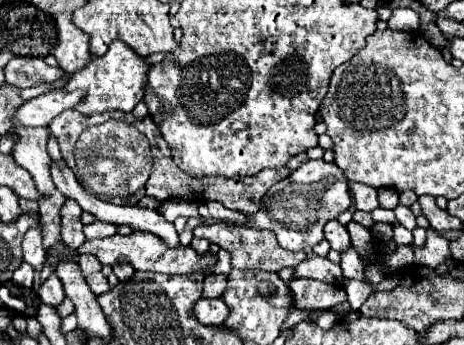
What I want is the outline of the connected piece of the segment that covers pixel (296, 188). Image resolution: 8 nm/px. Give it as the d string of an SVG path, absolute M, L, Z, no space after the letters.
M309 159L295 173L291 173L289 177L281 179L279 183L275 183L271 187L271 191L261 201L261 207L255 215L243 215L239 211L229 211L227 207L223 207L221 203L215 201L199 203L198 213L201 217L231 219L231 221L237 221L241 225L245 223L247 227L275 231L275 235L283 247L307 253L307 261L299 263L297 269L293 269L293 279L307 277L307 279L317 279L317 281L325 281L325 283L335 285L335 283L343 281L341 267L331 263L329 259L317 257L313 253L313 247L323 239L325 223L331 219L337 219L337 215L347 211L351 207L351 203L353 203L353 199L351 199L351 191L349 191L345 173L335 163L327 163L323 159L317 159L317 161Z

